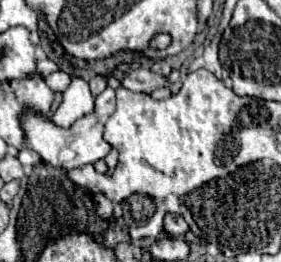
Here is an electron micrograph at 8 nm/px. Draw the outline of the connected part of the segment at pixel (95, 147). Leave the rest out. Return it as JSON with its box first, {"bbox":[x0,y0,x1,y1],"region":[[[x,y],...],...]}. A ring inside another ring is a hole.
{"bbox":[20,87,116,170],"region":[[[107,87],[99,96],[95,98],[94,112],[82,118],[82,122],[74,122],[70,128],[56,126],[50,116],[36,112],[32,108],[26,108],[20,114],[20,124],[24,130],[24,146],[32,148],[34,152],[40,154],[40,158],[56,168],[72,170],[84,164],[94,164],[96,160],[104,158],[110,152],[110,144],[104,140],[104,124],[110,116],[110,111],[115,110],[116,92],[113,88]]]}

